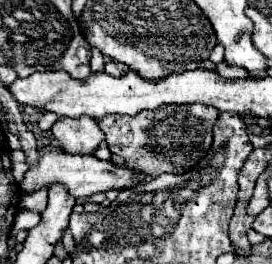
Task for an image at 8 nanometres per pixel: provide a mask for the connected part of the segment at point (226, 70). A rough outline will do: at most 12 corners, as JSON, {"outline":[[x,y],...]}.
{"outline":[[224,61],[214,72],[224,78],[246,78],[248,72]]}

